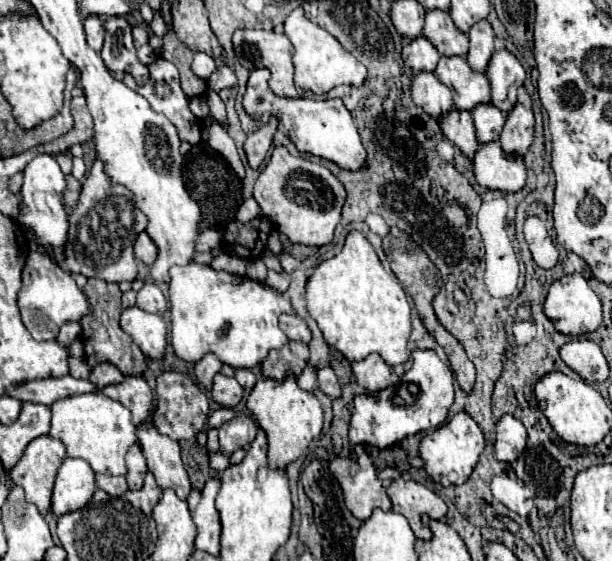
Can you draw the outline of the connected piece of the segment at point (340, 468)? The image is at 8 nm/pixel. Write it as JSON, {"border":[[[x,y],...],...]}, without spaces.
{"border":[[[362,453],[357,460],[334,458],[330,462],[330,472],[342,486],[346,508],[358,520],[366,520],[374,508],[380,508],[384,512],[390,510],[392,504],[386,494],[390,482],[376,476],[376,468],[372,466],[367,453]]]}

